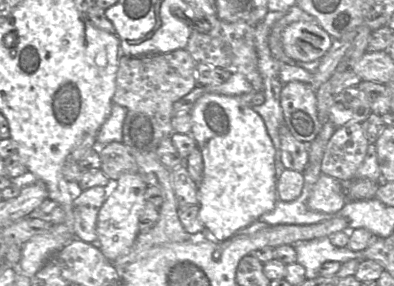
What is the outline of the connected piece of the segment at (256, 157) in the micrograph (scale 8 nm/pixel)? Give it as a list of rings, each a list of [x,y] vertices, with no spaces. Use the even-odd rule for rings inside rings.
[[[206,93],[197,100],[190,114],[191,134],[203,159],[203,179],[198,184],[199,220],[218,241],[226,241],[239,229],[248,227],[275,208],[278,201],[276,149],[263,118],[252,107],[243,104],[240,97]]]

